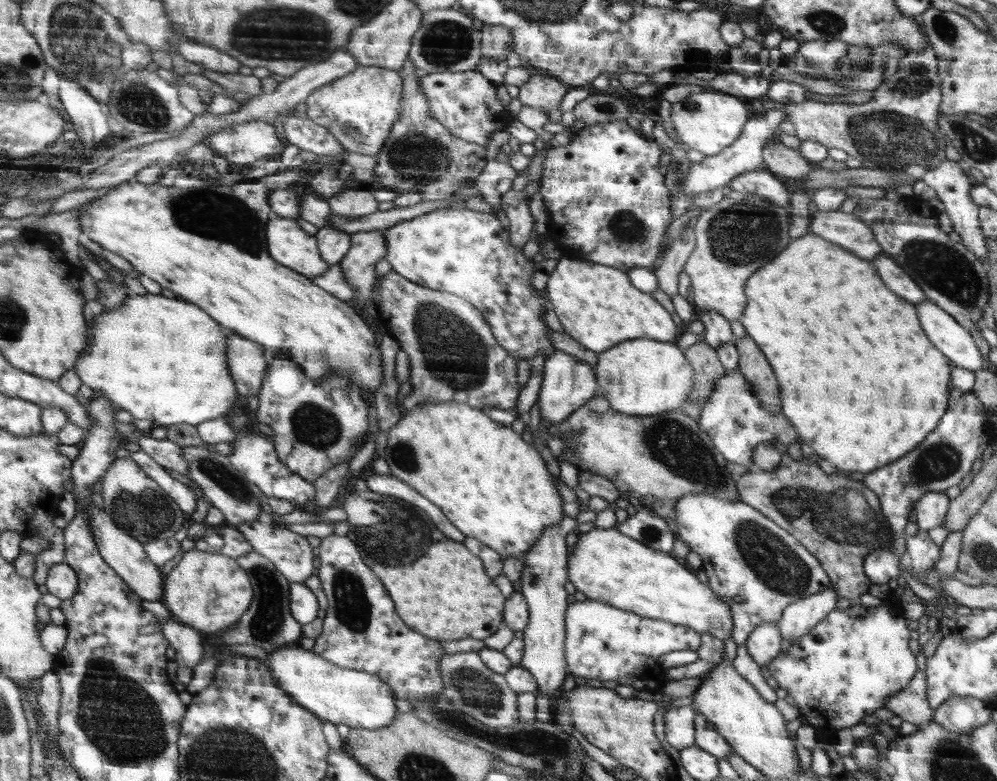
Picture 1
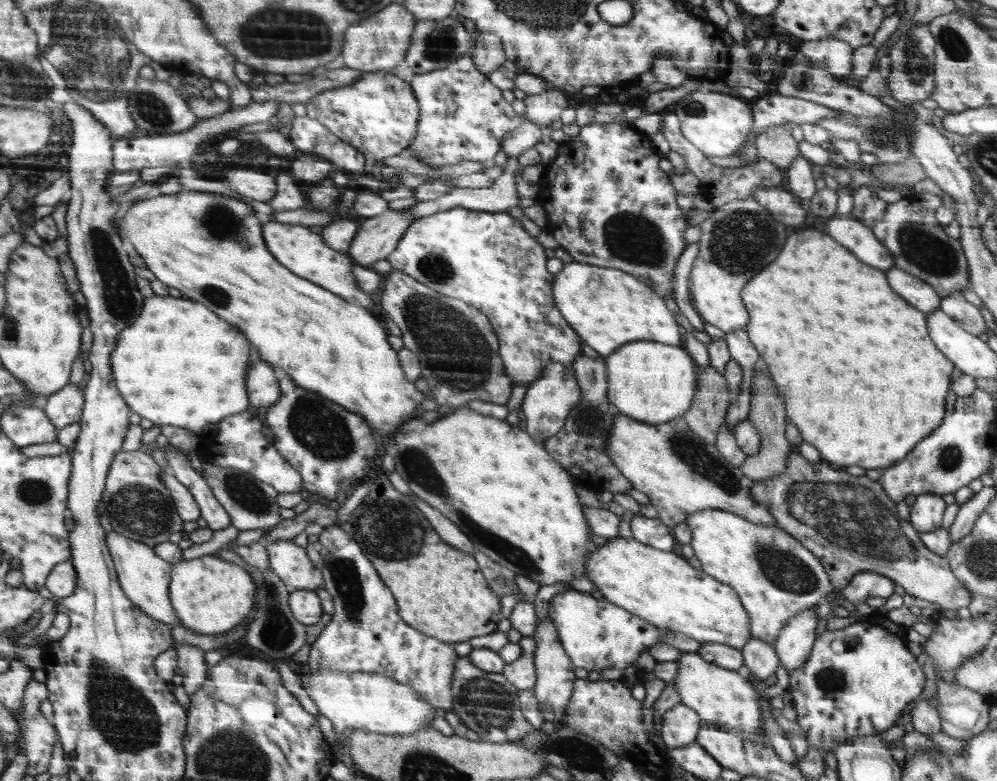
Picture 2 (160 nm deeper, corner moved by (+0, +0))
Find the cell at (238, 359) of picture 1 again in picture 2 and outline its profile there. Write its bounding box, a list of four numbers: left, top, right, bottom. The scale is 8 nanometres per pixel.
[246,354,280,410]

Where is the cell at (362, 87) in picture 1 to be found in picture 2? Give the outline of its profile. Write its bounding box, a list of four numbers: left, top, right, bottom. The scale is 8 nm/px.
[305,71,419,168]

